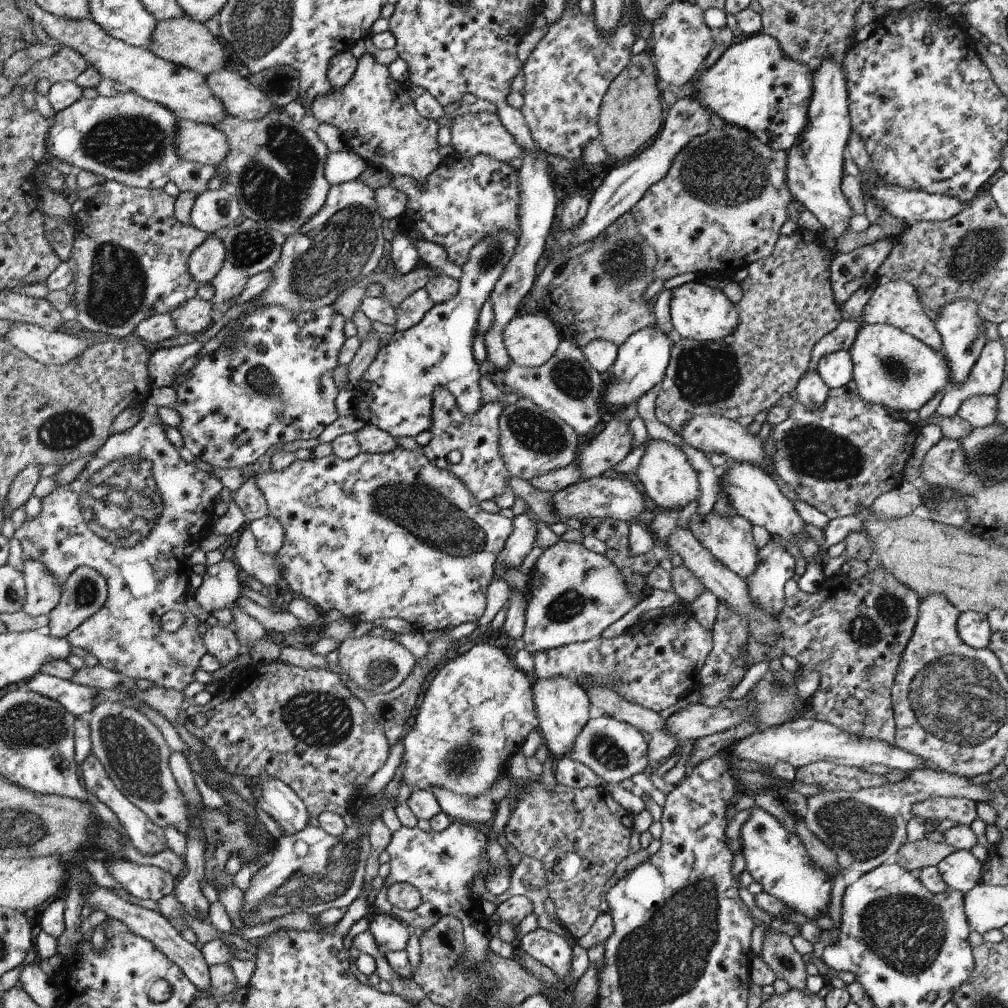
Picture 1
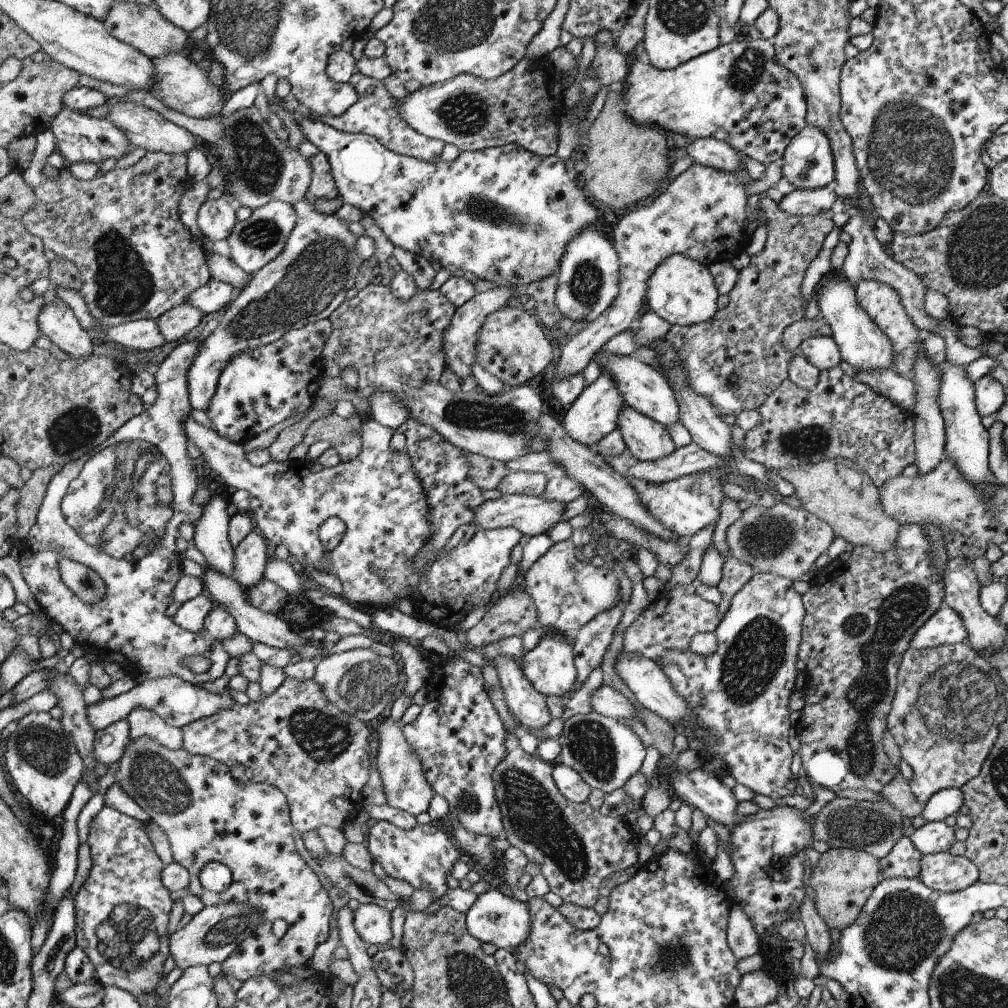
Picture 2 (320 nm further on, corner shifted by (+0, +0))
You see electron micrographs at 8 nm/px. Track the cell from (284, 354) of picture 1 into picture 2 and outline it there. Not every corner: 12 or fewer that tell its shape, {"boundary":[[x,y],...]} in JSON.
{"boundary":[[333,324],[236,355],[205,412],[243,445],[308,412]]}

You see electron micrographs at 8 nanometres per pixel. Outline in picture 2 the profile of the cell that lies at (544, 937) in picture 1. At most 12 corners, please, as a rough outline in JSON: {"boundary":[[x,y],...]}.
{"boundary":[[500,889],[479,894],[467,931],[514,950],[528,938],[525,900]]}

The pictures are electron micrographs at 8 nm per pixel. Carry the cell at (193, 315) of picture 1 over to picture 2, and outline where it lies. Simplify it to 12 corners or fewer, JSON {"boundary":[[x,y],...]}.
{"boundary":[[186,302],[159,316],[167,342],[200,324],[201,310]]}

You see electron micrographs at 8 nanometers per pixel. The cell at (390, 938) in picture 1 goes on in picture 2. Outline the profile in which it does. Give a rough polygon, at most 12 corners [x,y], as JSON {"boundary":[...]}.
{"boundary":[[374,903],[355,910],[354,924],[370,946],[392,938],[390,910]]}

